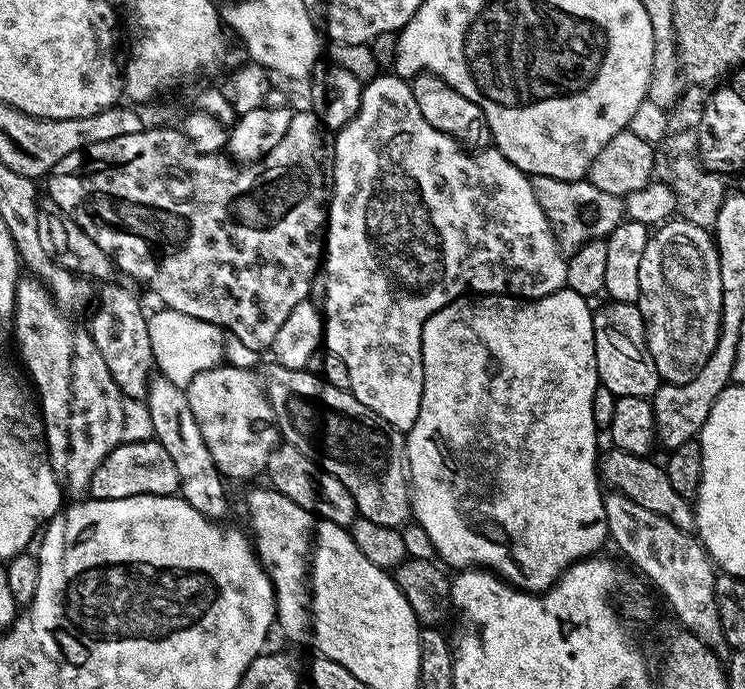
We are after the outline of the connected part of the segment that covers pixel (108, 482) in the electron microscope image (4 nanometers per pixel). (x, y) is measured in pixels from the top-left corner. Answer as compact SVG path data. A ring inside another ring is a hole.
M153 438L140 442L121 442L110 454L106 454L90 478L87 495L93 500L117 500L135 496L174 496L179 490L180 479L174 461L170 454L166 454L166 446Z

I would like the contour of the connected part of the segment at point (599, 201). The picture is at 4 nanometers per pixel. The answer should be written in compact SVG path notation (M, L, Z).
M534 176L531 177L531 182L538 204L542 206L552 232L565 253L573 254L592 240L604 240L625 219L624 200L598 190L591 179L563 180Z

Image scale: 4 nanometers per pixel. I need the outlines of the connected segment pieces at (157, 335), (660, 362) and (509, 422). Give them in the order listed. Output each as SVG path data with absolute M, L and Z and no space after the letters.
M161 307L160 312L151 313L148 316L148 329L150 330L150 346L152 347L152 359L159 373L166 378L170 378L170 382L174 382L174 386L187 389L188 383L196 374L202 374L202 370L210 370L211 368L221 367L224 356L224 339L226 333L218 324L211 324L197 316L190 314L182 314L173 308Z
M672 218L660 224L648 237L646 254L642 254L642 267L638 269L638 307L644 319L648 349L663 383L690 383L714 351L719 338L722 314L722 274L719 273L719 266L719 254L713 233L688 220Z
M565 286L559 292L537 300L507 294L480 294L475 298L461 298L442 306L442 310L426 318L422 326L422 406L416 425L406 433L410 499L415 523L426 530L426 538L430 538L437 557L449 569L483 568L495 572L523 592L539 594L547 592L572 564L597 555L601 551L600 547L609 543L605 493L600 492L602 481L598 475L598 451L596 452L598 431L593 409L594 390L601 383L596 369L593 309L588 308L588 305L587 299Z

